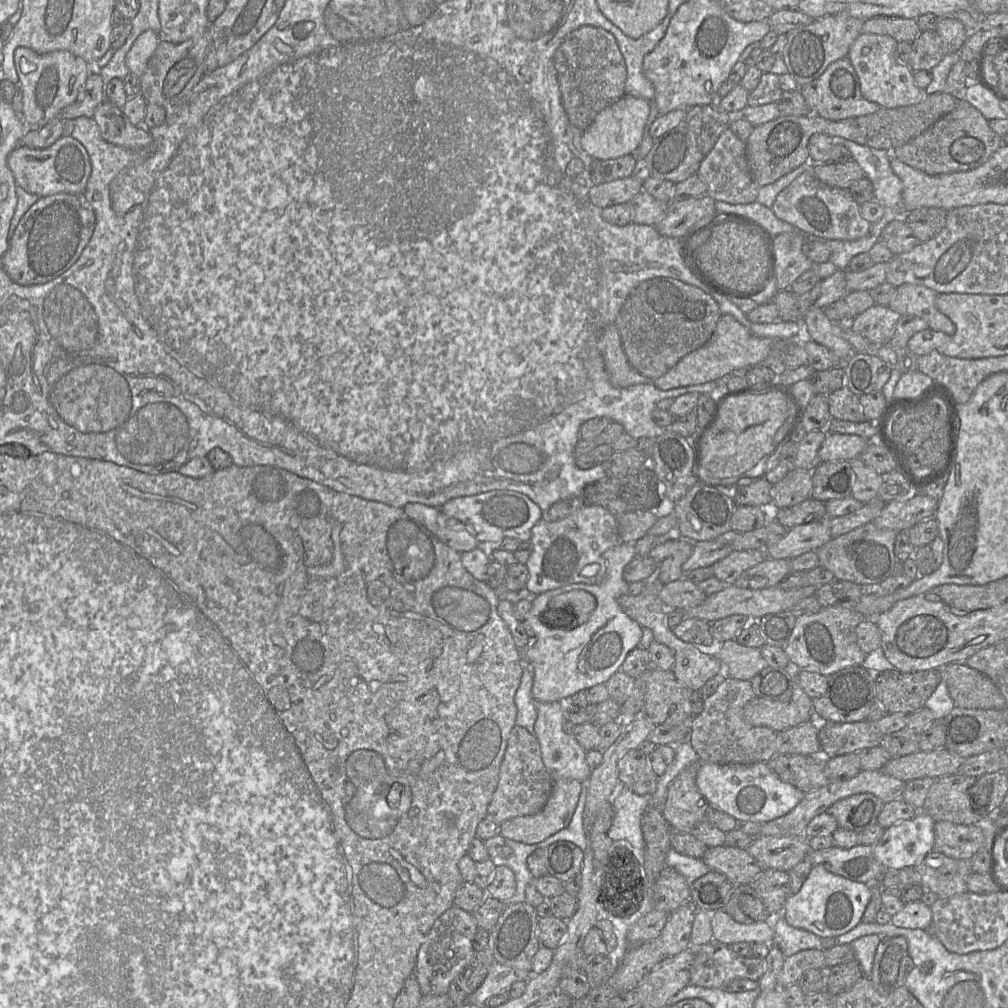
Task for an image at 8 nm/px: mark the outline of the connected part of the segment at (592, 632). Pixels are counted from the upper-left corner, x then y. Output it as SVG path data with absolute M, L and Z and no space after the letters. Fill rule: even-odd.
M620 542L605 554L606 577L599 584L573 583L533 596L532 607L526 615L526 621L534 632L531 644L525 650L520 650L526 665L531 668L533 685L531 694L536 702L564 702L573 694L581 690L588 690L598 684L605 684L607 680L620 670L627 654L638 647L642 636L642 627L631 619L620 607L618 598L628 594L628 584L623 578L625 566L636 557L634 543ZM571 590L584 590L596 599L596 608L589 619L571 630L550 629L545 624L552 623L552 603L550 600L557 595Z

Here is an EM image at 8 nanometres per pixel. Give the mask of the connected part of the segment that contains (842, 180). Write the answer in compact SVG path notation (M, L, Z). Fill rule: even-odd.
M854 160L842 163L813 164L813 174L823 183L848 189L854 182L864 178L865 172Z

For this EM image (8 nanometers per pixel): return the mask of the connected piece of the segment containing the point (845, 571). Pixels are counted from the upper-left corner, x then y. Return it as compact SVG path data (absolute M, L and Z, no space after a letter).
M873 522L842 534L816 550L819 566L831 571L835 579L869 587L876 586L893 574L897 562L894 544L898 532L878 528Z

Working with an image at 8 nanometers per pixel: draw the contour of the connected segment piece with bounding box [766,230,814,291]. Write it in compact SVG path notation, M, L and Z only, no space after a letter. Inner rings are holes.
M794 230L792 232L781 233L775 236L773 244L774 263L772 275L768 284L775 279L778 290L790 289L792 283L804 272L813 267L813 262L803 252L803 245L808 236L813 236L805 233L802 230Z

